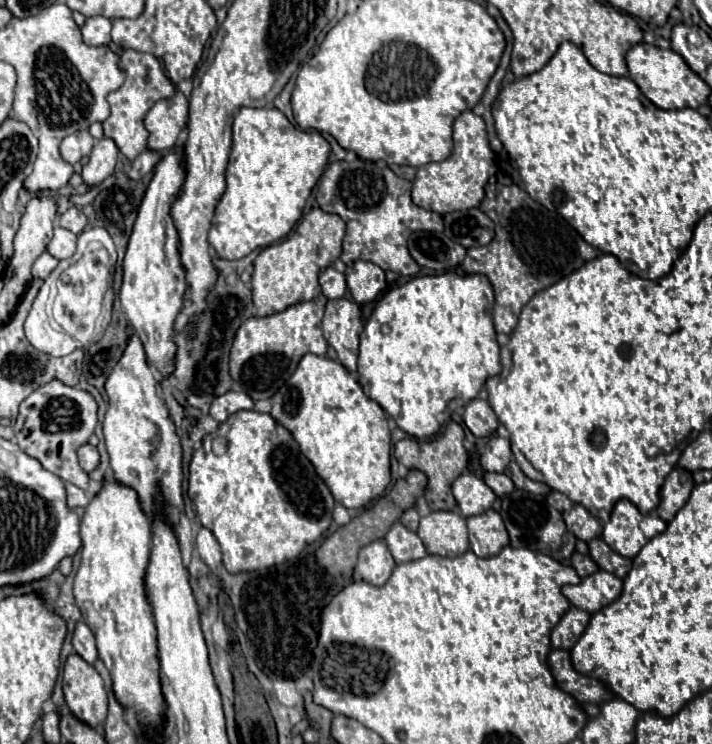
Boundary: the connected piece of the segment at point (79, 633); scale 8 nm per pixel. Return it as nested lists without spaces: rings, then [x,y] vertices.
[[[78,621],[76,627],[74,627],[72,647],[74,647],[74,651],[76,651],[84,661],[88,661],[90,665],[96,663],[96,659],[98,659],[96,641],[94,641],[94,635],[92,635],[90,627],[88,627],[86,623],[82,623],[82,621]]]

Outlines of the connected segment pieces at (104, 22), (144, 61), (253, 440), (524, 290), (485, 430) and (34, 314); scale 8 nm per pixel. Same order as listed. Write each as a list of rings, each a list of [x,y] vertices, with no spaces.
[[[90,17],[90,19],[86,19],[86,25],[82,27],[84,43],[92,45],[92,47],[108,45],[110,43],[110,29],[112,29],[112,21],[106,19],[106,17]]]
[[[124,51],[122,53],[122,67],[126,71],[126,81],[124,85],[108,95],[108,103],[110,103],[110,117],[104,121],[104,137],[110,137],[116,141],[120,153],[128,159],[134,161],[144,149],[146,149],[146,139],[148,139],[148,131],[144,127],[144,117],[148,113],[148,109],[164,99],[164,97],[172,97],[176,87],[170,83],[170,79],[166,77],[162,65],[158,63],[158,59],[154,55],[148,53],[138,53],[138,51]]]
[[[238,411],[234,415],[230,415],[216,433],[210,433],[204,437],[202,447],[194,453],[192,463],[190,463],[190,477],[188,477],[188,497],[194,501],[196,505],[196,513],[202,521],[204,527],[208,527],[216,541],[220,543],[222,555],[224,555],[224,567],[230,573],[244,573],[244,571],[258,571],[258,569],[266,569],[272,565],[280,565],[288,559],[294,559],[302,549],[306,549],[308,545],[312,545],[316,539],[322,537],[322,533],[330,527],[332,523],[332,509],[336,505],[330,489],[326,489],[326,483],[314,473],[314,467],[310,465],[310,461],[306,461],[306,457],[302,455],[302,451],[298,449],[298,443],[294,441],[294,437],[290,437],[290,433],[286,433],[286,429],[282,429],[270,415],[266,413],[258,413],[258,411]]]
[[[486,185],[486,197],[482,199],[480,209],[494,221],[494,239],[484,247],[470,247],[462,261],[462,269],[466,275],[488,277],[496,297],[494,327],[498,333],[510,335],[518,323],[522,307],[536,291],[542,291],[574,273],[586,261],[594,259],[598,251],[558,213],[536,203],[518,185]]]
[[[472,399],[464,407],[462,419],[476,437],[488,437],[488,435],[496,433],[496,427],[498,427],[498,419],[496,419],[492,407],[488,405],[488,401],[482,401],[482,399]]]
[[[104,228],[84,230],[77,239],[76,253],[69,259],[61,260],[52,273],[43,281],[38,297],[34,299],[32,311],[26,319],[26,339],[42,353],[52,357],[64,357],[74,349],[98,342],[103,337],[112,318],[114,292],[112,275],[118,254],[109,233]]]

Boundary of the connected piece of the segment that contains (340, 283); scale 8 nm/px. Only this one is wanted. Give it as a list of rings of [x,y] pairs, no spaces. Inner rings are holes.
[[[328,267],[320,273],[320,287],[326,299],[340,299],[346,295],[346,277],[334,267]]]

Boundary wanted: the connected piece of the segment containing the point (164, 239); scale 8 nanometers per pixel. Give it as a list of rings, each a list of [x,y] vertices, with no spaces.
[[[182,149],[162,157],[154,169],[154,179],[142,199],[134,231],[124,257],[124,281],[120,289],[122,309],[140,337],[146,357],[162,375],[172,373],[176,347],[172,343],[174,321],[184,305],[184,269],[178,261],[178,231],[170,217],[170,205],[178,197],[184,181]]]

